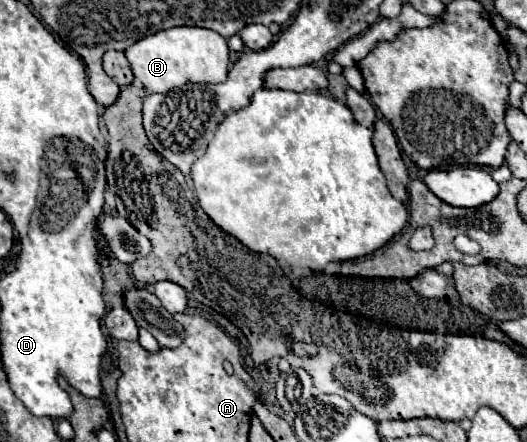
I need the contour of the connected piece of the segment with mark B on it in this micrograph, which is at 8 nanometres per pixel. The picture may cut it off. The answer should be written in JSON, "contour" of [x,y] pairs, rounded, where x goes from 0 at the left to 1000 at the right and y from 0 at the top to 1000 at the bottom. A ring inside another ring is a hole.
{"contour":[[[323,61],[273,84],[247,102],[235,124],[254,161],[254,174],[281,210],[319,210],[361,188],[425,188],[433,170],[433,97],[421,79],[387,61]]]}

